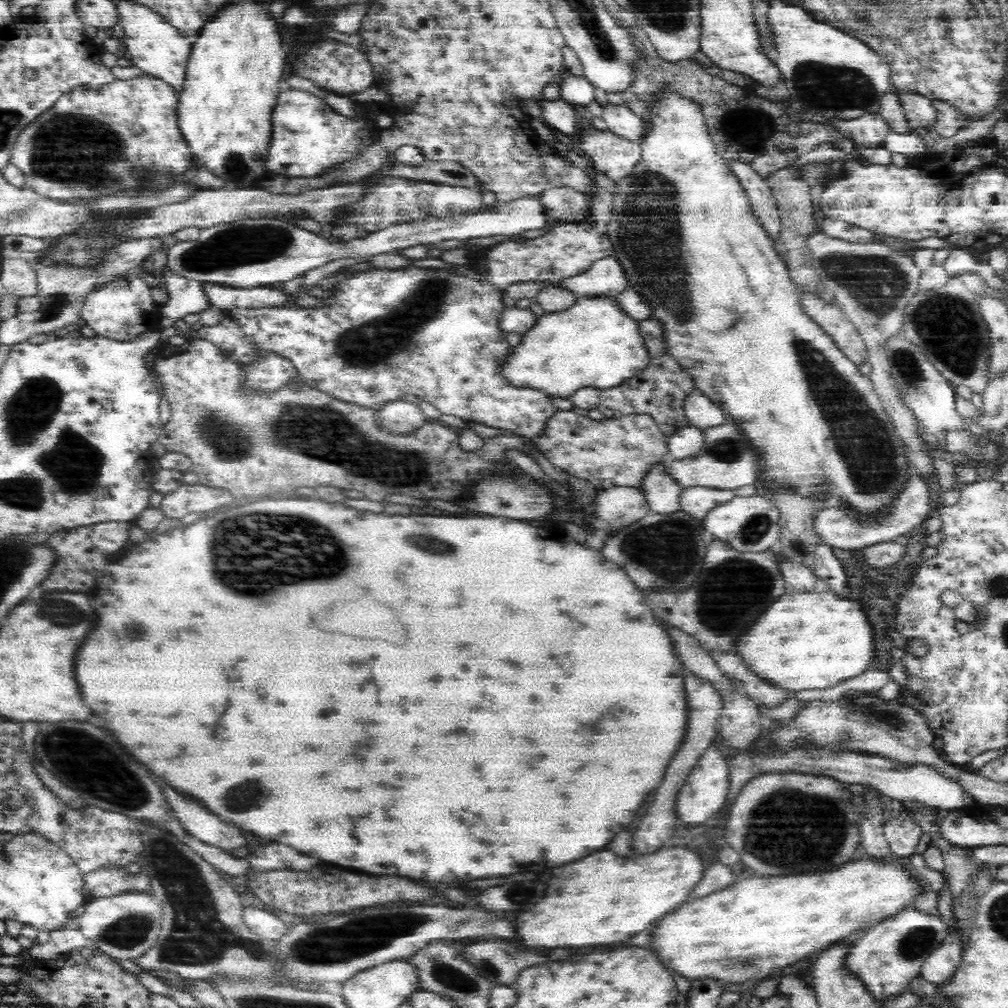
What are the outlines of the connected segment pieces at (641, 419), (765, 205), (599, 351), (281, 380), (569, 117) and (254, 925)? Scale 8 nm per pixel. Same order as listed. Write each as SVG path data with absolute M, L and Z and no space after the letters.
M561 410L548 420L546 430L532 440L554 466L576 478L584 478L592 487L601 490L642 487L652 465L674 459L668 450L668 438L648 414L593 420L573 410Z
M730 160L726 161L726 165L730 165L734 175L742 183L757 221L764 227L769 237L775 241L782 232L782 224L776 199L772 195L772 189L768 187L766 179L745 162Z
M598 295L578 297L568 310L543 314L530 330L527 330L518 346L512 348L506 364L502 364L502 375L516 387L536 388L542 393L560 398L584 386L612 388L636 376L649 364L649 352L640 336L639 321L628 317L628 313L612 297Z
M264 353L258 361L243 365L242 369L247 373L247 390L252 391L273 392L299 378L292 361L276 353Z
M542 97L539 100L539 105L541 106L540 117L542 120L546 122L549 128L561 132L564 139L576 132L578 118L572 104L563 101L561 98L548 101Z
M244 908L242 912L242 919L246 926L256 934L268 940L278 940L284 936L288 931L288 926L274 914L262 908Z

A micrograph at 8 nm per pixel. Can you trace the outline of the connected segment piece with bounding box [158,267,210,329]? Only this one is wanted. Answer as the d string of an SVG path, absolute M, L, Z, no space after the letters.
M164 267L163 276L163 285L168 289L169 300L159 310L159 329L174 326L186 314L201 313L210 305L200 282L184 278L168 267Z

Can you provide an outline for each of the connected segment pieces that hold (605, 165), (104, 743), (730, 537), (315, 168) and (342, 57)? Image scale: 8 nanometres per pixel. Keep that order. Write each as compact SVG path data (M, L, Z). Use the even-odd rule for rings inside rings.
M595 127L584 131L576 146L592 160L594 173L602 172L616 183L631 174L642 156L636 142Z
M92 710L92 722L80 722L79 720L65 720L64 722L48 722L46 730L38 732L34 741L34 752L42 766L48 766L52 772L76 772L76 774L60 774L58 778L66 784L72 784L76 790L84 790L92 794L92 804L104 808L104 810L118 811L120 814L132 817L141 824L150 823L156 827L162 827L174 834L180 842L188 845L198 856L202 856L206 862L214 868L226 872L226 874L246 874L248 870L312 870L316 866L316 858L300 854L300 850L292 850L290 846L280 844L268 844L258 848L252 854L252 860L248 858L234 858L228 851L220 847L206 845L196 840L184 829L180 821L175 817L173 810L170 810L160 786L156 784L156 774L144 768L136 758L132 758L110 734L108 726L94 714ZM108 730L108 732L106 732ZM84 772L84 774L82 774ZM122 774L122 776L112 776Z
M755 495L750 498L736 496L732 501L712 508L703 522L704 528L708 528L706 533L710 533L712 538L718 537L718 539L726 541L739 552L758 554L758 552L766 552L766 550L774 551L780 534L780 528L777 525L780 518L781 513L776 509L772 500L769 500L767 496Z
M282 89L277 95L276 106L273 107L272 114L272 139L270 140L269 150L265 154L264 168L271 176L285 177L315 177L348 160L359 156L360 146L364 144L364 138L368 138L369 133L364 121L356 118L338 114L331 106L328 106L324 99L310 94L308 91Z
M336 40L332 42L320 42L318 46L312 46L308 54L300 54L292 62L294 75L316 83L316 86L338 95L363 93L367 97L374 88L373 67L360 50L352 46L341 44Z

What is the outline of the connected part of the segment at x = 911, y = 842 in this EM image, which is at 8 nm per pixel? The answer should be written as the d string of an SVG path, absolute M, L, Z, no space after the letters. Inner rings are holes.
M896 813L892 819L883 825L883 833L890 845L893 856L898 859L907 859L916 852L920 844L922 830L911 818Z

